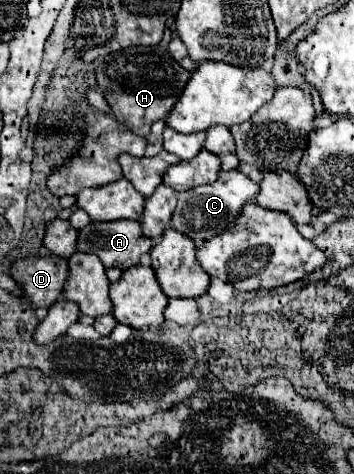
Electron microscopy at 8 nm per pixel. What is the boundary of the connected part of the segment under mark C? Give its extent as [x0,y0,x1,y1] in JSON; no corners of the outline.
[170,170,258,246]

